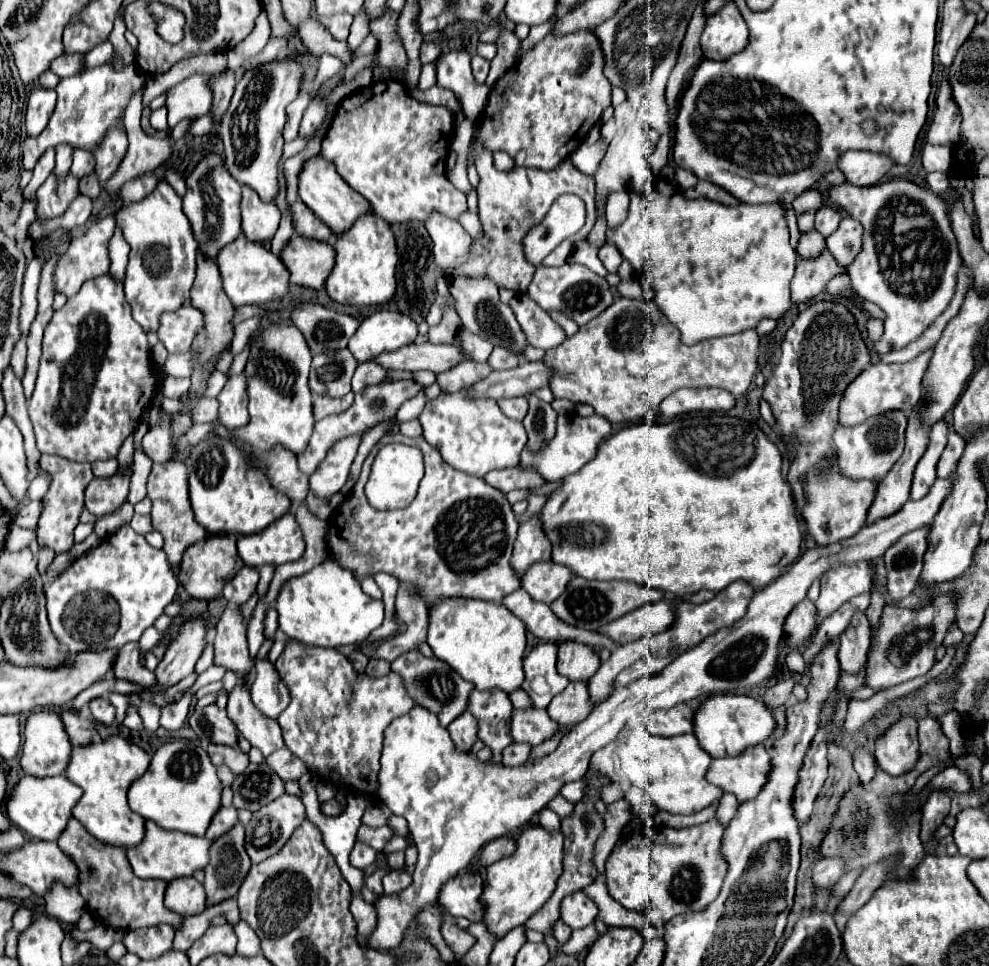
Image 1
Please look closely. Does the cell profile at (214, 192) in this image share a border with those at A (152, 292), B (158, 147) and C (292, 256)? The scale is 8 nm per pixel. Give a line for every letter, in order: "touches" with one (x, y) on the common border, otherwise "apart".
A: touches (190, 226)
B: apart
C: apart

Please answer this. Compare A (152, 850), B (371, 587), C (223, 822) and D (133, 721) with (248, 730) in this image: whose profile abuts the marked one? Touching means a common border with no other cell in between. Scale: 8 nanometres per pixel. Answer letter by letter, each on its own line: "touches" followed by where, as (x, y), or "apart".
A: apart
B: apart
C: apart
D: apart

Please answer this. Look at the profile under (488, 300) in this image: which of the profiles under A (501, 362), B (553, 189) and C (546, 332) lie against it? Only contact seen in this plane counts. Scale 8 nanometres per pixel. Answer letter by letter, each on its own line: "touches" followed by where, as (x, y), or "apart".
A: touches (511, 349)
B: touches (479, 276)
C: touches (518, 323)

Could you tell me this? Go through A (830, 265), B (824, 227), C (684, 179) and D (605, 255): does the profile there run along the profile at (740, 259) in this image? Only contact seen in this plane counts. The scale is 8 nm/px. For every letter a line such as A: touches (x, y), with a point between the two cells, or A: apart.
A: touches (791, 281)
B: apart
C: touches (677, 187)
D: touches (617, 248)

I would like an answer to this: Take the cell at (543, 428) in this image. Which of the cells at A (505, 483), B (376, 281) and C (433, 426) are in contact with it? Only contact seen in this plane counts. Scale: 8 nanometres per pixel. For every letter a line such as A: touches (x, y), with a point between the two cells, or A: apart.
A: apart
B: apart
C: touches (526, 433)

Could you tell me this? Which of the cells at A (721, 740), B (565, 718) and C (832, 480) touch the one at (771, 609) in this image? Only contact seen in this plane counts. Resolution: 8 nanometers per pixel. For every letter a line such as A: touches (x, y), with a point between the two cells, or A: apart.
A: touches (722, 692)
B: touches (585, 717)
C: touches (839, 541)

